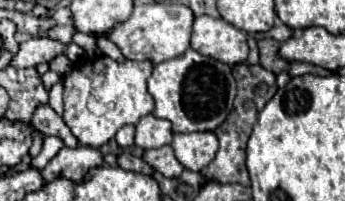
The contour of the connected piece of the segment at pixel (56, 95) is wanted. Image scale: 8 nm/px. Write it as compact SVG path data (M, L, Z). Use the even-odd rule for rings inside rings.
M58 82L56 86L52 86L52 90L50 90L50 106L52 106L58 114L64 112L64 106L62 106L62 82Z

